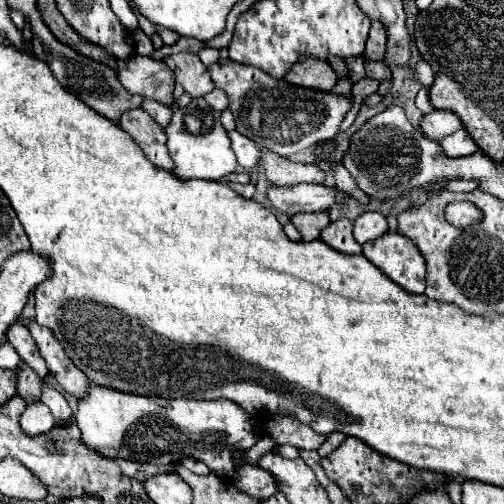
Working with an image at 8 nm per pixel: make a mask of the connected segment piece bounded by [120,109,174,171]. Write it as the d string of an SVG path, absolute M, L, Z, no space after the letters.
M142 109L126 111L120 117L120 127L128 135L132 135L132 139L154 165L166 171L174 171L174 161L166 151L166 133L158 123L154 123L154 119L150 119L150 115L146 115L146 111Z

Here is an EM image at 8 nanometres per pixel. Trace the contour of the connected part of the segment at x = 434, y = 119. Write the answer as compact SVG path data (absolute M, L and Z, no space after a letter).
M442 109L422 115L420 125L426 131L426 135L430 135L432 139L442 139L442 137L462 129L462 121L458 119L458 115L454 115L452 111L442 111Z

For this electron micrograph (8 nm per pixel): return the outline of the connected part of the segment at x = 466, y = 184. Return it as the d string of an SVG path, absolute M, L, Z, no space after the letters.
M464 179L448 181L450 191L474 191L476 187L478 187L478 183L474 183L474 181L464 181Z

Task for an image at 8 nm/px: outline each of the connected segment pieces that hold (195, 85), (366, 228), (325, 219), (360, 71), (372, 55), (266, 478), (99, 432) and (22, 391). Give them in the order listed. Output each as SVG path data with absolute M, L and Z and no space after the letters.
M178 53L178 55L166 57L164 63L174 71L176 83L180 83L192 99L200 99L214 89L214 81L210 79L210 71L198 59L198 55Z
M366 211L360 217L356 217L356 221L354 221L354 239L360 245L378 239L386 231L388 231L386 217L378 211Z
M296 213L290 217L292 225L302 233L304 241L318 239L320 231L330 223L328 213Z
M348 57L344 59L346 61L346 67L350 71L350 79L352 81L362 81L366 75L364 75L364 57Z
M372 23L364 57L366 61L380 61L384 57L384 45L386 45L386 29L380 23Z
M242 465L236 469L236 481L234 481L240 491L258 497L258 499L268 499L278 491L274 475L270 471L258 467L258 465Z
M110 387L86 389L86 397L78 399L78 409L72 419L80 433L82 443L106 455L106 459L130 459L150 465L174 465L180 457L196 457L204 461L212 473L230 479L230 455L238 449L256 445L252 415L242 411L236 403L226 399L196 401L196 399L160 399L126 395L110 391Z
M18 363L20 367L20 379L18 379L18 395L28 403L38 403L42 397L42 387L44 387L44 379L38 379L38 375L34 375L34 371L30 371L30 367L26 367L26 363Z

